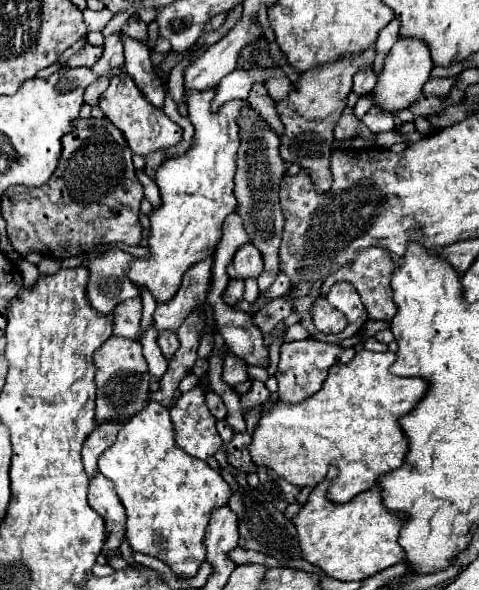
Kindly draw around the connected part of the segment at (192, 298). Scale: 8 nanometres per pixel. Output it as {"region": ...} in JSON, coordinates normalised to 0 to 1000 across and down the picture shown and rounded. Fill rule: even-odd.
{"region":[[[443,434],[434,441],[409,444],[392,461],[384,464],[384,478],[367,502],[326,519],[322,529],[322,549],[330,563],[338,559],[367,559],[401,529],[401,522],[413,522],[430,512],[434,502],[434,461],[443,461]]]}

